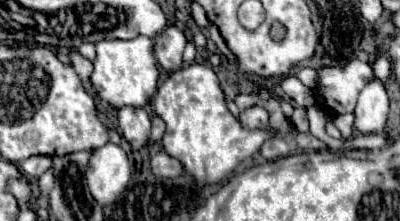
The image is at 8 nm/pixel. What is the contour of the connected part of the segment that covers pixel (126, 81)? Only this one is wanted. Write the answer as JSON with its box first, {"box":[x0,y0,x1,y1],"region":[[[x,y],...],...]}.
{"box":[90,36,158,106],"region":[[[138,36],[134,40],[102,40],[96,44],[96,60],[90,82],[98,96],[108,104],[122,106],[144,106],[156,92],[158,68],[154,68],[154,42],[148,36]]]}

